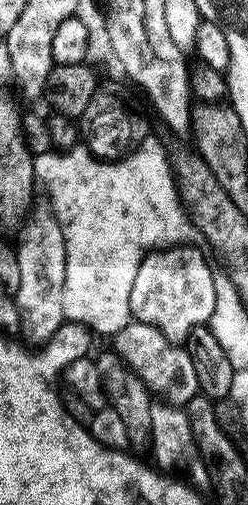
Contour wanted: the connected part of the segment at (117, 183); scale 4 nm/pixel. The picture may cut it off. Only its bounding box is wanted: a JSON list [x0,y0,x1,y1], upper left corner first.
[35,136,206,336]

